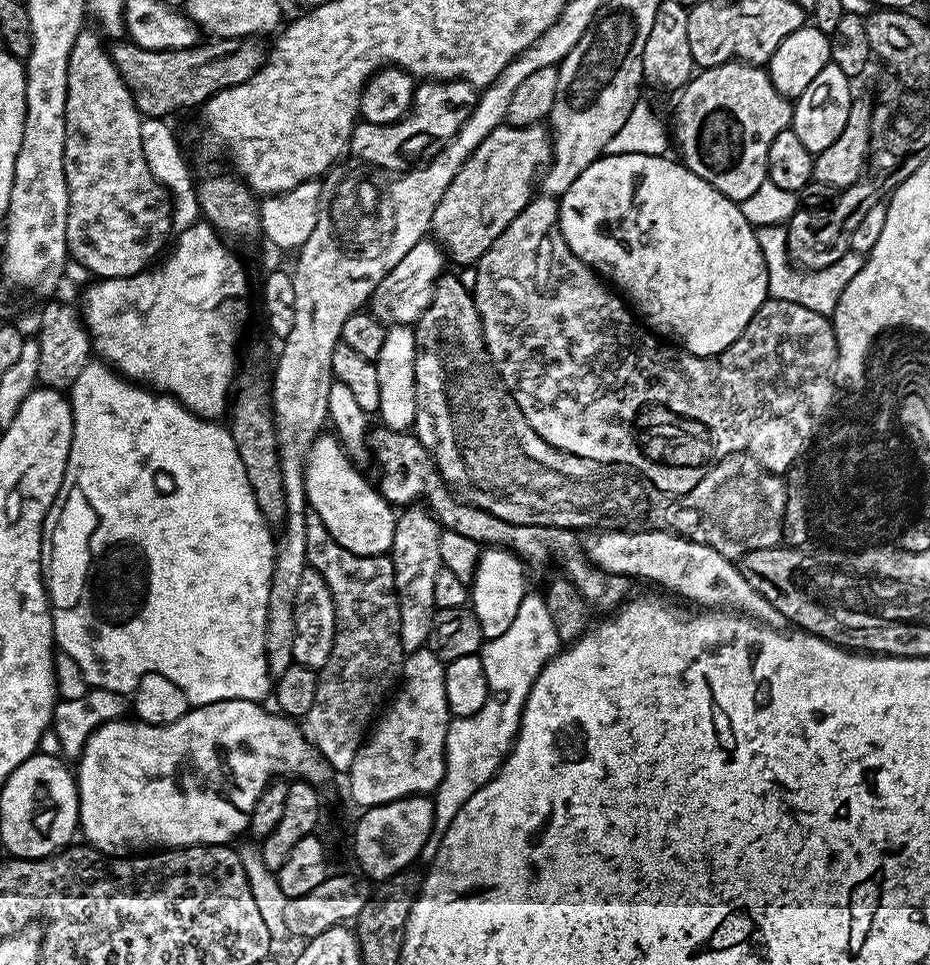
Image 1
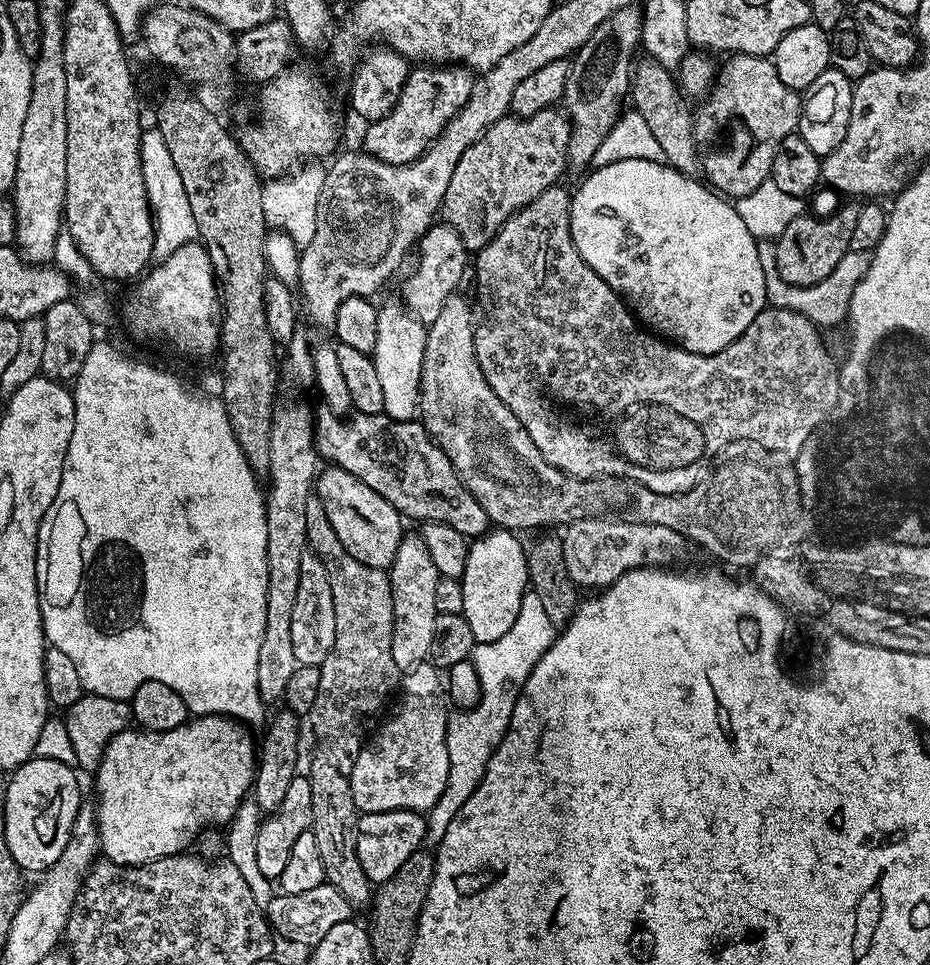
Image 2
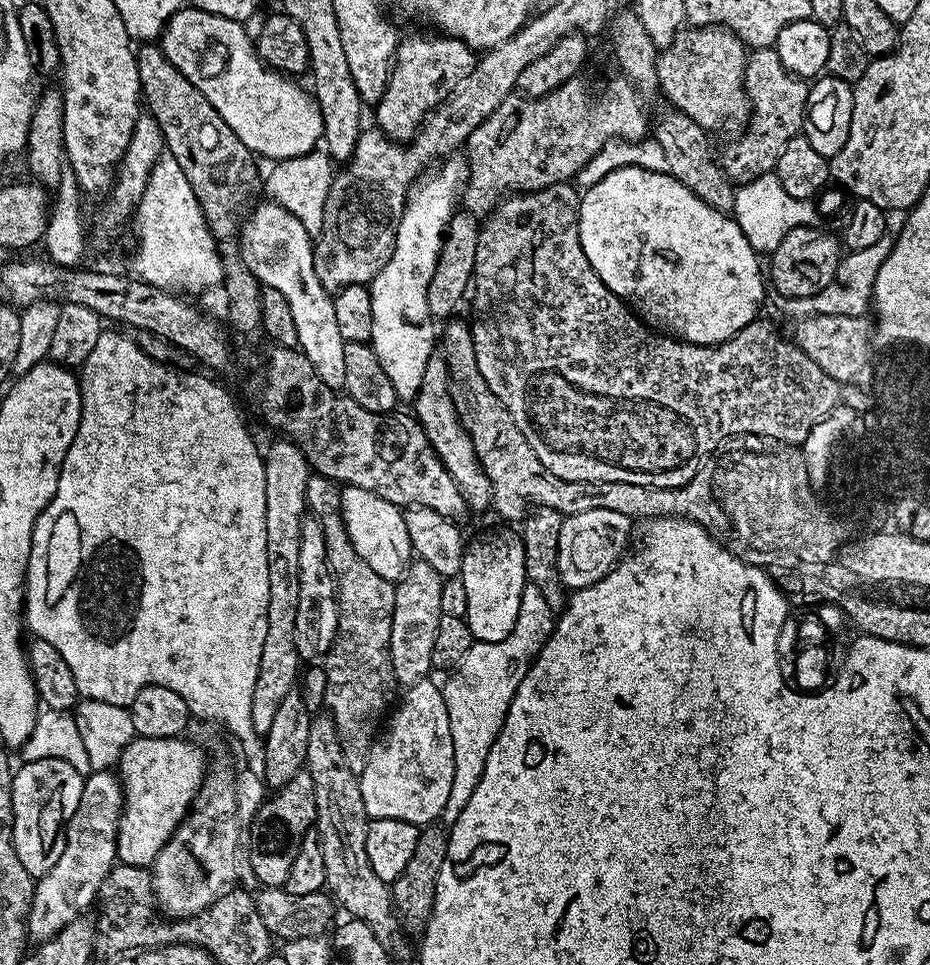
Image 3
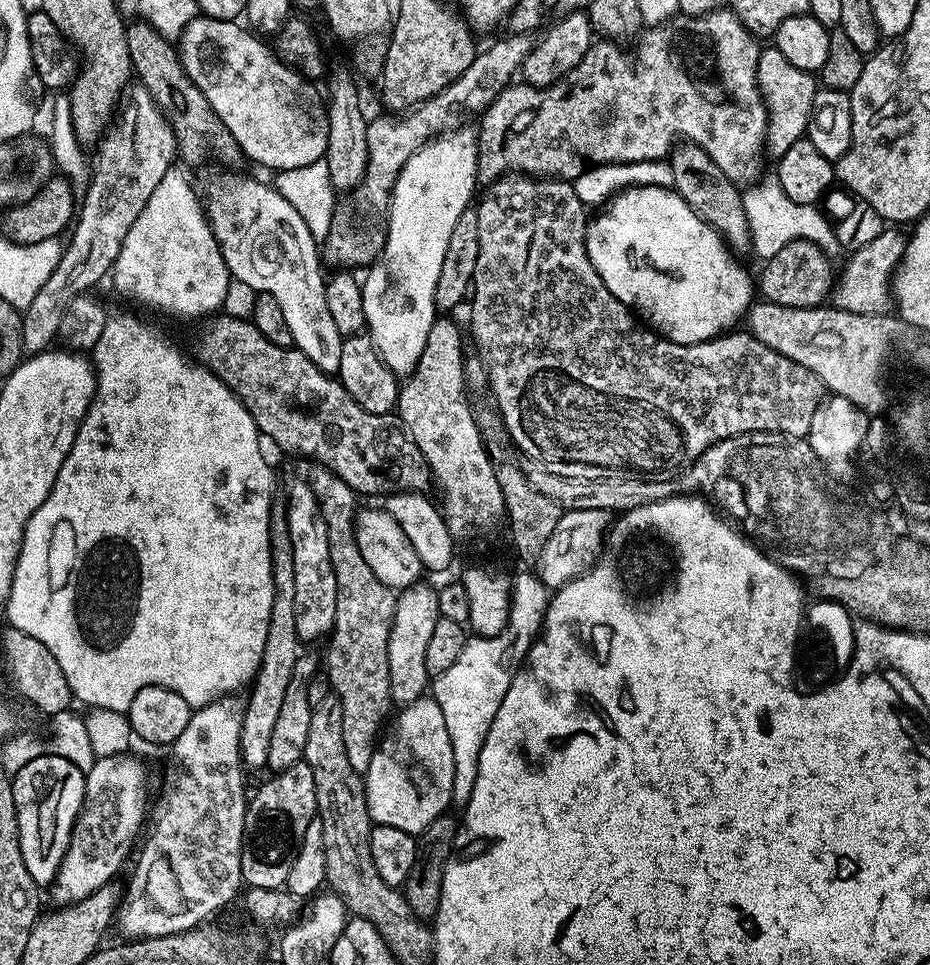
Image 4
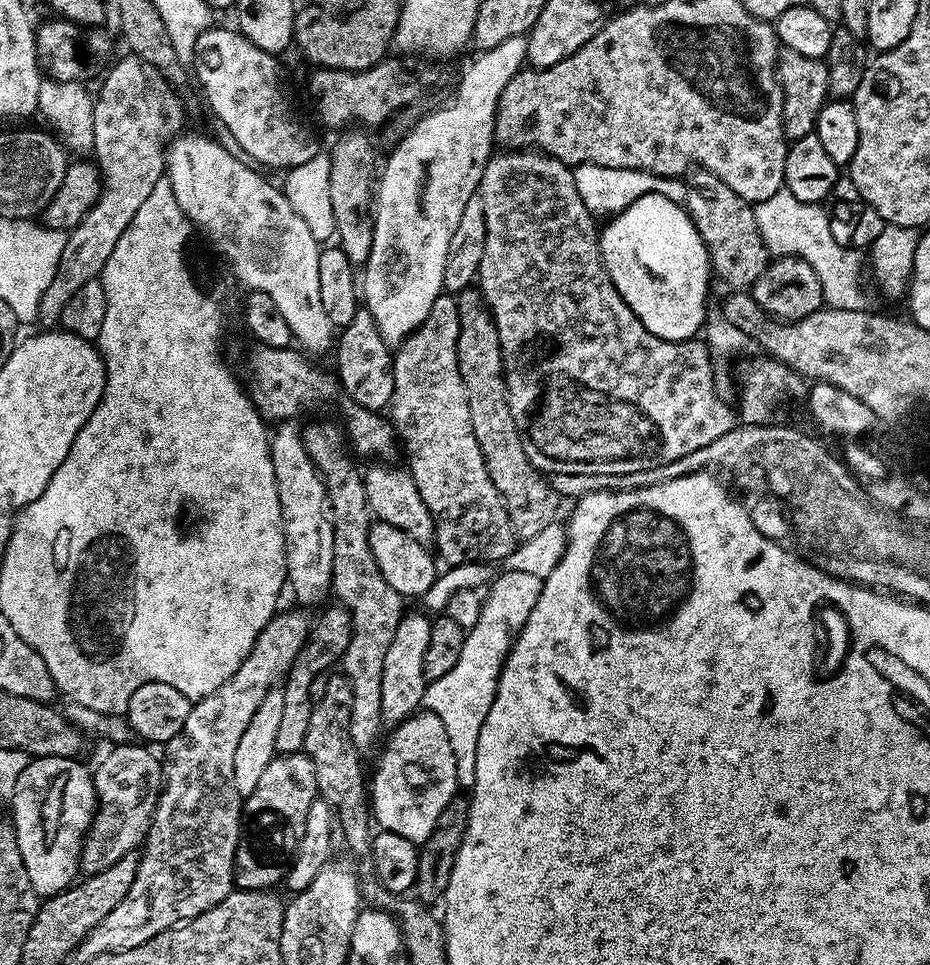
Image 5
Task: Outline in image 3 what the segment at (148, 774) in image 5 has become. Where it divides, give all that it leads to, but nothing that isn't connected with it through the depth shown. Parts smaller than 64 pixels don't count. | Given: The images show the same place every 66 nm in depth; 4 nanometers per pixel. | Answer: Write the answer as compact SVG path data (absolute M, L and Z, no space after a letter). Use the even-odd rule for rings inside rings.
M115 771L89 772L84 777L78 810L70 818L66 830L66 846L58 862L47 874L35 881L32 905L28 911L28 934L39 942L54 938L70 922L81 919L88 907L97 903L102 882L117 863L116 835L120 812L124 809L124 790Z

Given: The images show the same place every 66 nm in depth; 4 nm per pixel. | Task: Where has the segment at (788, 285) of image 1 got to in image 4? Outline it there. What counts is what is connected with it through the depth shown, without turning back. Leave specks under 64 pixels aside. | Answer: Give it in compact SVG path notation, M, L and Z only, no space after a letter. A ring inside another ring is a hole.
M885 226L882 234L878 234L878 238L874 238L874 242L862 246L862 250L851 253L847 257L848 265L844 269L839 269L838 279L835 281L834 287L830 293L831 307L841 308L842 310L850 310L854 314L884 314L890 308L890 289L892 286L892 278L896 274L896 267L900 265L900 259L904 257L904 245L906 236L899 227Z

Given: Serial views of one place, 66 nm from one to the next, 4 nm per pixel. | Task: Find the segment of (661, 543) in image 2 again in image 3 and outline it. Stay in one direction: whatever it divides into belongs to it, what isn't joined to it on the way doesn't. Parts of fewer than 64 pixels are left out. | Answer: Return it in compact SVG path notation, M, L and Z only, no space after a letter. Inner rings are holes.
M582 510L573 516L564 516L556 547L556 569L565 589L590 586L604 577L611 568L615 568L629 547L628 535L631 532L633 535L632 517L618 514L618 510Z

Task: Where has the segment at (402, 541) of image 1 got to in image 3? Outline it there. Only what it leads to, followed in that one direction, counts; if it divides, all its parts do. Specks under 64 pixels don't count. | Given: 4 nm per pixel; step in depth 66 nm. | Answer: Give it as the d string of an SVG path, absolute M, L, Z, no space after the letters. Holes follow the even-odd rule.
M416 558L396 584L394 618L390 626L390 662L394 666L397 685L409 686L425 679L433 671L432 655L434 638L438 634L438 622L442 610L442 586L444 580L425 560Z

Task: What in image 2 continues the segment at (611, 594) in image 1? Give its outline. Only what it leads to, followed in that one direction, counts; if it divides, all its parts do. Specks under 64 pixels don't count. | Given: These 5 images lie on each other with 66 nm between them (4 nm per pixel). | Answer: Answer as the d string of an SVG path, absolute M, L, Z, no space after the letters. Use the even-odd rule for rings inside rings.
M327 406L314 412L316 451L335 467L354 474L374 494L382 494L401 517L419 522L445 524L458 534L477 538L489 531L490 521L482 502L466 490L450 458L436 445L423 423L416 420L391 420L383 414L356 412L353 420L330 411Z

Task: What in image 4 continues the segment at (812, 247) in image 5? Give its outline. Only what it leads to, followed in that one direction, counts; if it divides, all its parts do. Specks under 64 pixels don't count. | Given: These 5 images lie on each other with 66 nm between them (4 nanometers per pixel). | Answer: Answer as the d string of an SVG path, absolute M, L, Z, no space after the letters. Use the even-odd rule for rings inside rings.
M768 174L762 179L747 185L741 196L743 198L743 213L746 214L749 243L760 260L767 260L775 256L779 250L792 240L808 240L816 242L817 246L826 254L830 250L837 251L839 244L833 225L829 224L825 216L813 204L794 202L775 175Z

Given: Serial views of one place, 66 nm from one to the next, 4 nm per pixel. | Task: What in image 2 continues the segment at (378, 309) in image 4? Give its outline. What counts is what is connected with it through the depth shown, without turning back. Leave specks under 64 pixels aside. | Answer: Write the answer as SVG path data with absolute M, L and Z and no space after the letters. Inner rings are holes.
M403 303L388 304L378 311L378 342L370 353L382 385L383 415L391 420L416 420L420 411L420 379L428 329Z

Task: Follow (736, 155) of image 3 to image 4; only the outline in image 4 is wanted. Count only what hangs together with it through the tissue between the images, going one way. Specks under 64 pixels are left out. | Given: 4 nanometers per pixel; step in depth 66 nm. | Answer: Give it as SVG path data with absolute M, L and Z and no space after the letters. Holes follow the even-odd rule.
M768 46L761 51L758 58L758 78L760 92L768 105L768 139L766 141L767 155L779 158L794 146L794 142L805 139L810 122L810 114L814 106L814 98L818 91L818 80L813 73L800 70L789 59L785 58L782 50Z

